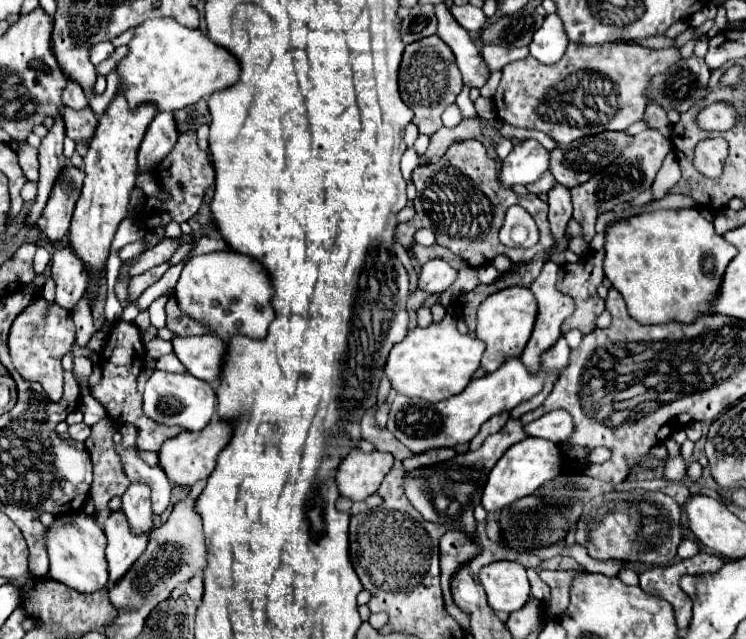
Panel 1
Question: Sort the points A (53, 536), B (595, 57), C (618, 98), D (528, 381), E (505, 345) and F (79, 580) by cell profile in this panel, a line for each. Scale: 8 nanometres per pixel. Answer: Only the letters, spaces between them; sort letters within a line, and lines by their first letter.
A F
B C
D
E

